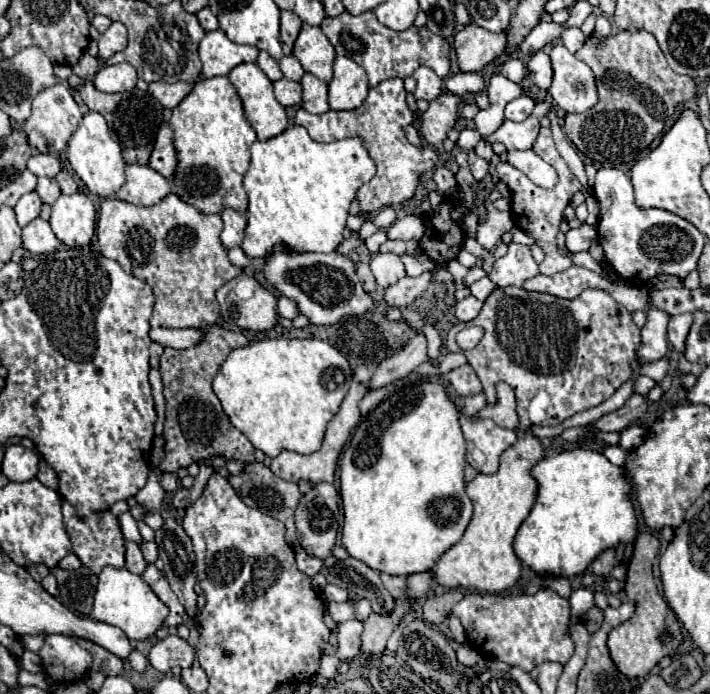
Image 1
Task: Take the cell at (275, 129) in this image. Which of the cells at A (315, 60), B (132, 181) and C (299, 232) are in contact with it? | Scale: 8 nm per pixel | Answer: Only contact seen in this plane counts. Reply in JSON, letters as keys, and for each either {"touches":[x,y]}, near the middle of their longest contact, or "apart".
{"A":"apart","B":"apart","C":{"touches":[273,136]}}

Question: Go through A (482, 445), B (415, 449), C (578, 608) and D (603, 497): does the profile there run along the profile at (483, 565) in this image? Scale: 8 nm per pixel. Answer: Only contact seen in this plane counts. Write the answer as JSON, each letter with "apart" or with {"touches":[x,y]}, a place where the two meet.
{"A":{"touches":[500,458]},"B":{"touches":[465,529]},"C":"apart","D":{"touches":[528,514]}}

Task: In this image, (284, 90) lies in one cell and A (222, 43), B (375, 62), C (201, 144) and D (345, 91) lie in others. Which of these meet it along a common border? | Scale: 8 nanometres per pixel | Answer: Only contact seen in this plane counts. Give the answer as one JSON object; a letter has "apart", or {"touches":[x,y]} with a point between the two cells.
{"A":"apart","B":"apart","C":"apart","D":"apart"}

